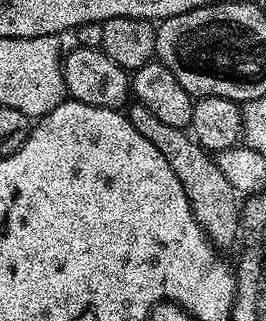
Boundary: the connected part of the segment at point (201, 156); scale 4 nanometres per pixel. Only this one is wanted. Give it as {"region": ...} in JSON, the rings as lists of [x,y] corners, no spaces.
{"region":[[[132,103],[127,106],[126,116],[130,123],[134,123],[134,128],[158,151],[162,151],[166,163],[170,163],[174,175],[182,183],[186,191],[186,199],[190,199],[192,214],[197,223],[202,227],[204,234],[209,241],[216,246],[217,250],[225,251],[236,241],[236,236],[241,236],[242,226],[240,223],[241,198],[234,187],[230,187],[228,174],[222,171],[222,167],[216,161],[215,156],[203,149],[191,132],[169,127],[167,123],[162,123],[158,115],[150,115],[150,107],[139,103]]]}

